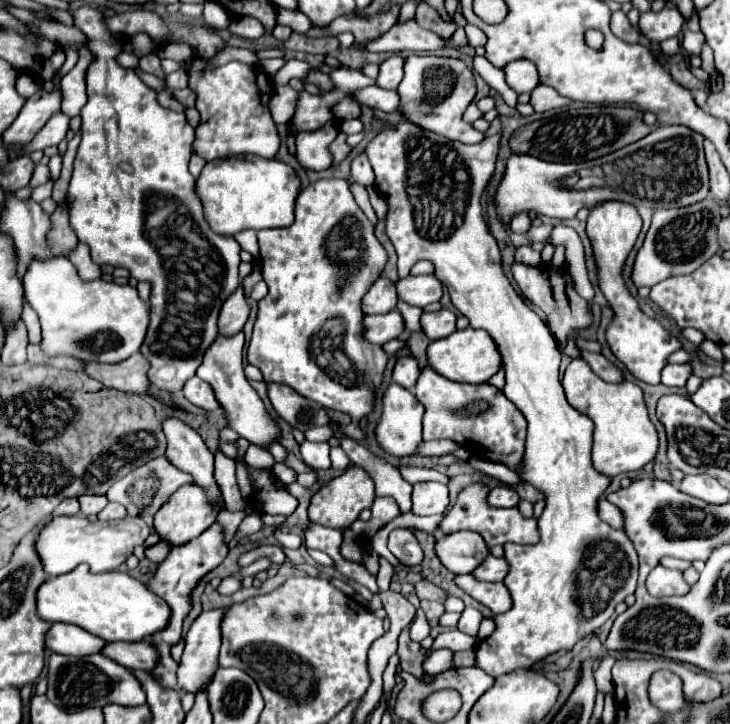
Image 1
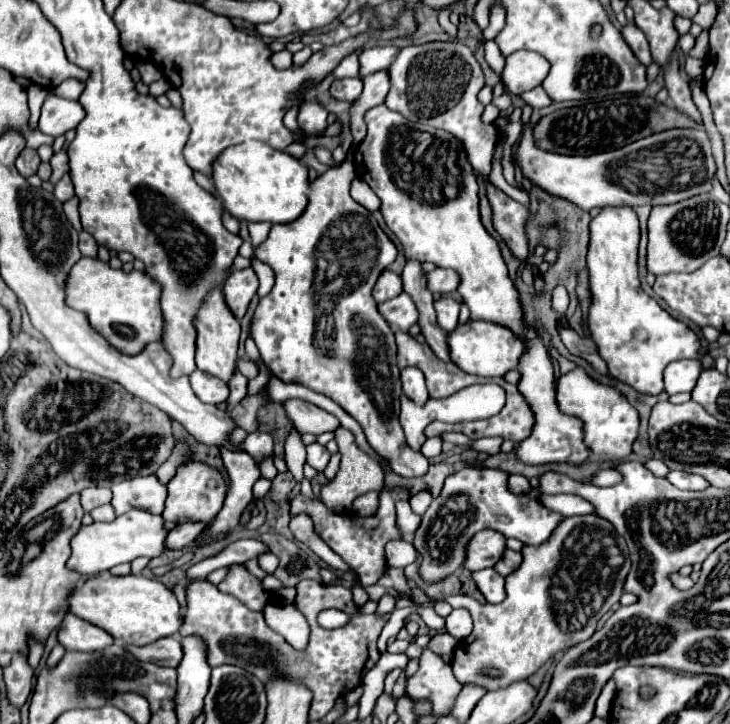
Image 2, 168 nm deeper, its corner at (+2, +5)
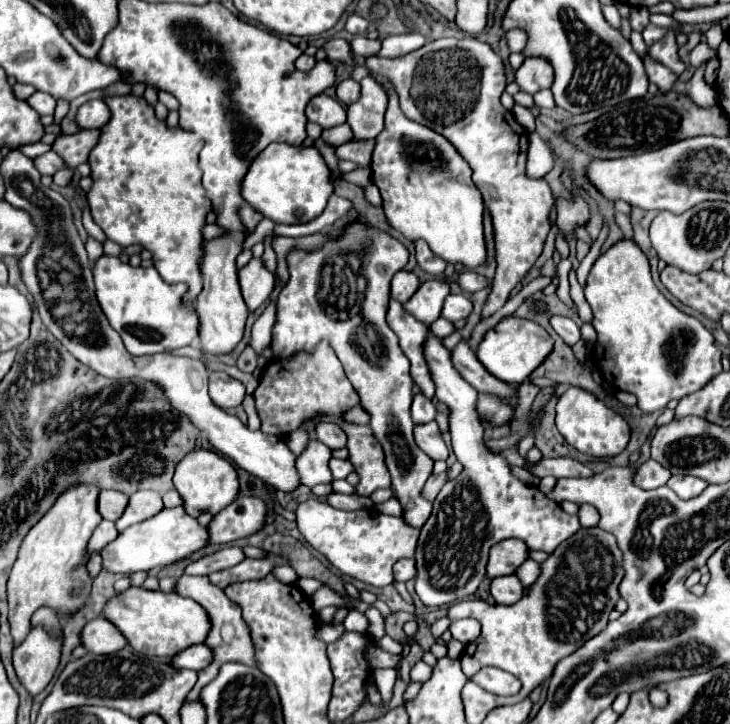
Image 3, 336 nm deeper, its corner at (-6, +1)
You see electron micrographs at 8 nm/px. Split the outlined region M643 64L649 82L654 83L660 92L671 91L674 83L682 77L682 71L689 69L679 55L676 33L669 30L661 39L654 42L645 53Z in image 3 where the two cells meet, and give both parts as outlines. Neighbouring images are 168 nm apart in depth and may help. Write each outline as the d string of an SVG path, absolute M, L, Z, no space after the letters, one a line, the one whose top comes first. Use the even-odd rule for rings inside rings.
M669 30L661 39L654 42L648 52L655 61L670 69L676 76L682 77L682 71L689 69L688 64L682 61L679 55L679 46L674 30Z
M646 52L643 58L645 73L648 76L649 82L654 83L659 88L660 92L666 93L671 91L674 83L681 77L676 76L670 69L659 64L651 57L651 53Z

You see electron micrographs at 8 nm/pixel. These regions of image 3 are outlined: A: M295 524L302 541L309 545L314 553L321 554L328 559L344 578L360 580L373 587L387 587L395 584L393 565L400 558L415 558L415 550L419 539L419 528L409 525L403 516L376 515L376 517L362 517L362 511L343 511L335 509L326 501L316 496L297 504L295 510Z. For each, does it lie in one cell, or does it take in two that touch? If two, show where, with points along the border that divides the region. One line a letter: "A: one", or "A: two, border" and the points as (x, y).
A: one

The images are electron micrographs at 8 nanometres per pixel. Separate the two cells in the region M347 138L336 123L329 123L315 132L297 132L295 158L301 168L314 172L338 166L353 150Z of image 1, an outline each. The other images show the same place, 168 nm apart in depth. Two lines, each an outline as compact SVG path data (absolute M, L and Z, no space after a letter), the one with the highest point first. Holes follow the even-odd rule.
M336 123L315 130L315 132L297 132L295 136L295 158L301 168L321 172L332 166L332 158L329 145L339 132Z
M339 130L336 138L334 138L334 141L329 145L332 164L334 166L338 166L338 164L343 162L343 160L346 160L353 150L353 147L346 142L347 138L347 134L344 134L342 130Z

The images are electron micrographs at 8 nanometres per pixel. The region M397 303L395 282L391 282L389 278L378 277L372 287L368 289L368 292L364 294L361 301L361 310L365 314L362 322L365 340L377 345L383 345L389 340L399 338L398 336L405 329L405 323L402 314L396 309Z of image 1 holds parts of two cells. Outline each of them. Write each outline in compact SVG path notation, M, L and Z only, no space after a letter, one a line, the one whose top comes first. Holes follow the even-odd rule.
M378 277L362 297L361 310L365 315L386 314L395 310L397 303L395 282L391 282L389 278Z
M398 309L386 314L365 315L362 324L365 340L377 345L399 338L405 329L404 319Z

